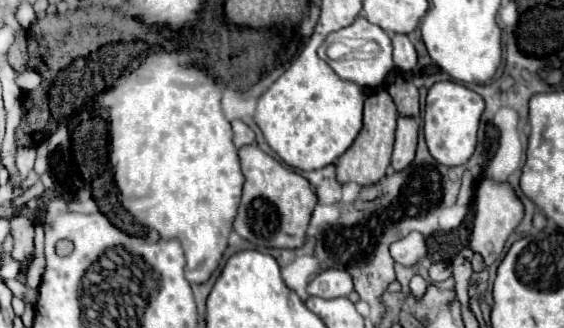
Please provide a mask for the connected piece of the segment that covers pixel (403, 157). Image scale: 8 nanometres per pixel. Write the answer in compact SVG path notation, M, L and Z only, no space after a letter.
M415 117L397 119L397 137L395 137L395 149L391 157L393 171L403 171L413 161L417 135L419 135L419 121Z

